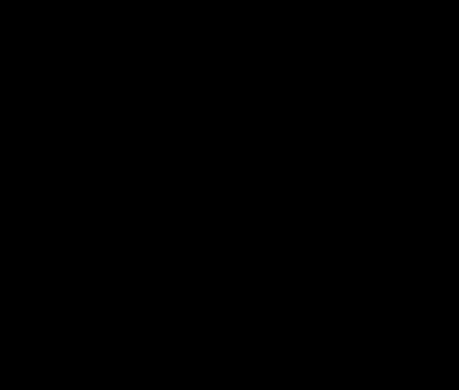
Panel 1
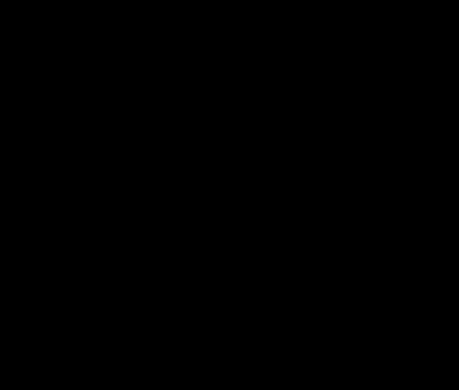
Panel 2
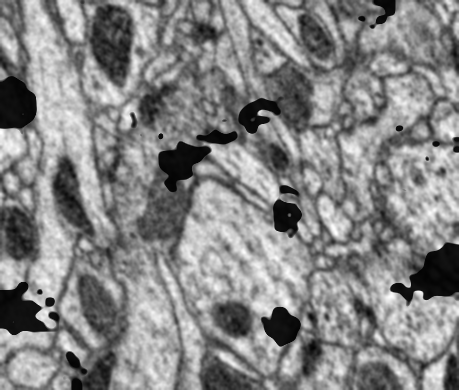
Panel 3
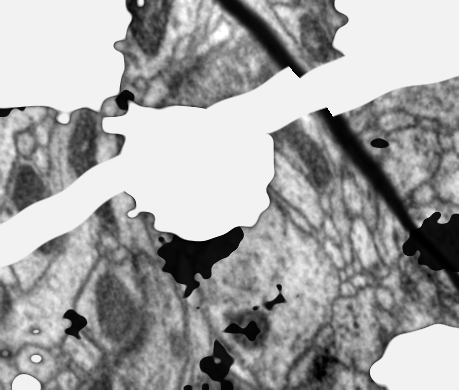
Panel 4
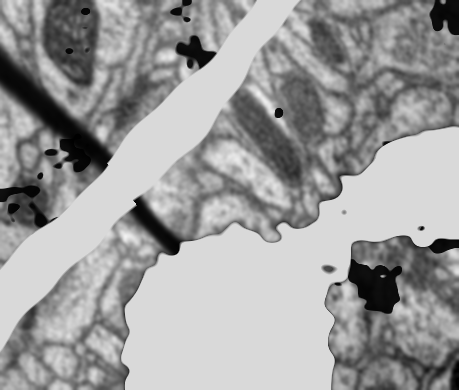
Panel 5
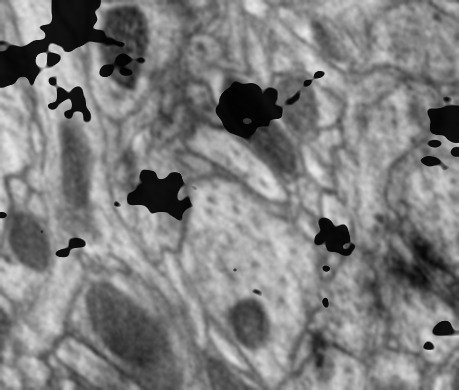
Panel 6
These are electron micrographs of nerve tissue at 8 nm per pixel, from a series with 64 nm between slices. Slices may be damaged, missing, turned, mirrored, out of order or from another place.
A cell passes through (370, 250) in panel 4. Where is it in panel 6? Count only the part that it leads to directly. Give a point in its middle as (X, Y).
(334, 212)

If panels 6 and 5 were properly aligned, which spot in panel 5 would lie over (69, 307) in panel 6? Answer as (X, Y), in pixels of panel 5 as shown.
(102, 297)

